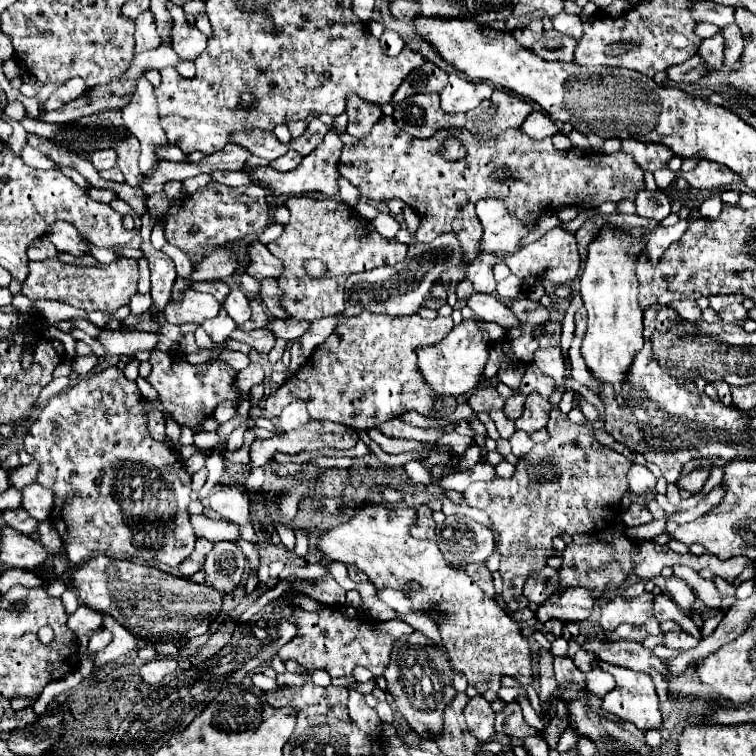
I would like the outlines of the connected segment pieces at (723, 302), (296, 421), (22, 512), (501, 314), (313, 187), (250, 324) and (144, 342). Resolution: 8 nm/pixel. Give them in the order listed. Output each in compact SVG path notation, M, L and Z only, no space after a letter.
M740 293L709 297L710 307L714 307L716 311L720 311L722 307L728 307L728 305L730 305L730 303L734 303L734 301L738 301L738 303L742 303L743 300L744 300L744 296Z
M292 401L288 407L284 407L282 415L278 417L278 427L284 431L292 431L306 425L308 421L310 417L308 417L304 401Z
M14 509L14 511L2 511L2 519L6 525L10 525L12 529L24 533L24 535L30 535L38 529L38 521L34 521L26 509Z
M476 293L476 295L472 295L472 297L466 301L466 305L474 311L476 317L480 317L480 319L484 319L484 321L494 321L494 323L498 323L498 325L502 325L502 327L506 327L506 329L518 325L514 313L512 313L504 303L500 303L498 299L494 299L492 295Z
M330 131L324 141L310 153L302 159L302 163L292 169L292 171L286 171L286 173L280 173L272 167L254 167L254 169L244 169L250 179L254 183L258 183L260 187L264 189L270 189L272 195L292 195L292 197L300 197L302 193L324 193L326 197L332 197L338 193L338 157L340 157L340 149L342 149L342 141L340 141L340 135L336 131Z
M252 301L250 307L252 307L252 317L250 317L250 321L246 321L246 323L242 325L242 331L246 331L246 333L250 333L250 331L254 331L254 329L260 329L260 327L266 327L266 325L268 325L268 315L264 313L262 305L260 305L258 301Z
M104 329L98 341L110 355L126 355L126 357L134 357L138 351L154 351L158 347L158 335L146 331L118 333Z

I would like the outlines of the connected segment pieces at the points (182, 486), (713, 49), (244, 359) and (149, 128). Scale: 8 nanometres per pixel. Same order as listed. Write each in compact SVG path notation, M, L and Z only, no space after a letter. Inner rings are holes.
M108 367L108 369L104 369L104 371L96 373L96 375L84 377L80 383L76 383L68 391L52 397L50 403L40 411L38 419L30 425L30 431L26 433L26 439L24 439L24 447L26 447L26 451L32 453L34 459L39 463L38 483L42 487L48 487L54 493L52 523L54 523L58 535L62 537L62 543L64 543L64 549L68 553L68 559L74 565L80 565L80 563L92 559L94 555L102 553L102 555L112 555L112 557L118 557L118 559L154 563L158 567L176 567L180 561L184 561L192 553L196 537L192 533L190 515L188 515L190 475L184 471L182 457L176 453L176 449L172 451L168 443L160 443L160 441L154 441L150 437L150 433L146 429L146 415L144 415L144 409L142 409L142 395L138 391L138 385L134 381L128 381L124 371L120 371L118 367Z
M720 33L710 39L702 39L702 45L698 49L698 57L708 65L708 73L714 73L722 67L722 63L724 63L722 53L724 53L724 39Z
M222 351L222 353L220 353L220 359L228 361L230 367L234 367L236 371L246 369L246 367L250 365L250 357L244 355L244 353L240 353L240 351Z
M146 75L138 77L134 97L128 107L122 109L124 113L124 125L132 135L138 137L142 143L142 155L140 155L140 171L152 171L158 167L162 161L156 153L156 149L168 147L170 141L166 133L160 127L160 117L158 117L158 105L154 97L154 87L146 79Z

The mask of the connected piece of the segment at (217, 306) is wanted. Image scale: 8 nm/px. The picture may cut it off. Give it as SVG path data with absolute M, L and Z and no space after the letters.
M188 291L184 293L184 301L180 301L178 305L168 303L164 307L164 315L172 325L186 325L186 323L202 325L206 319L216 317L220 309L222 309L222 303L214 295Z

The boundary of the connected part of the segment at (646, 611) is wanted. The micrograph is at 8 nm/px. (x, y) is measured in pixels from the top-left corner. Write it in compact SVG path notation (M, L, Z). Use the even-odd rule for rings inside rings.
M642 593L636 599L624 601L620 595L612 597L612 601L608 601L608 605L600 605L600 627L604 631L614 631L620 623L630 623L630 625L644 625L650 617L654 617L652 613L652 605L654 605L654 595L652 593Z

